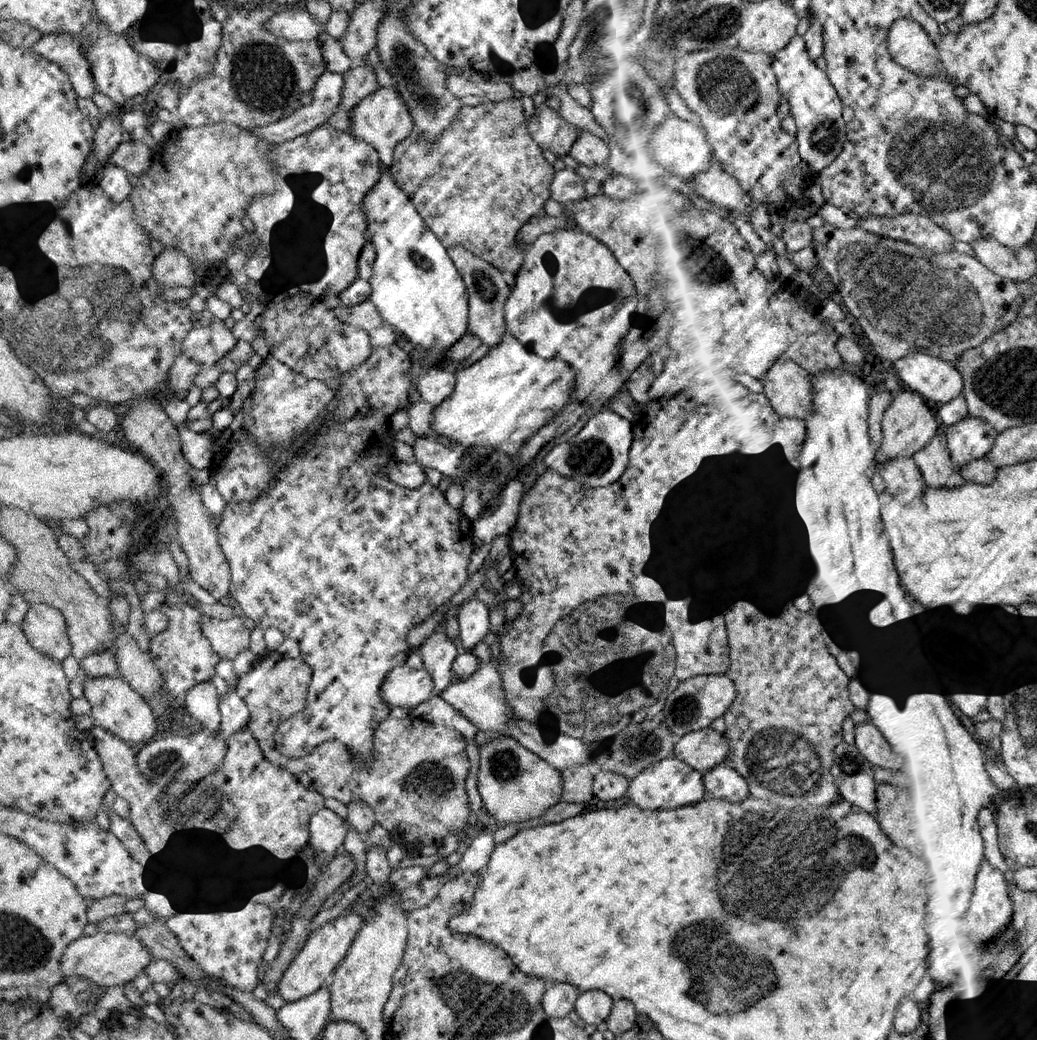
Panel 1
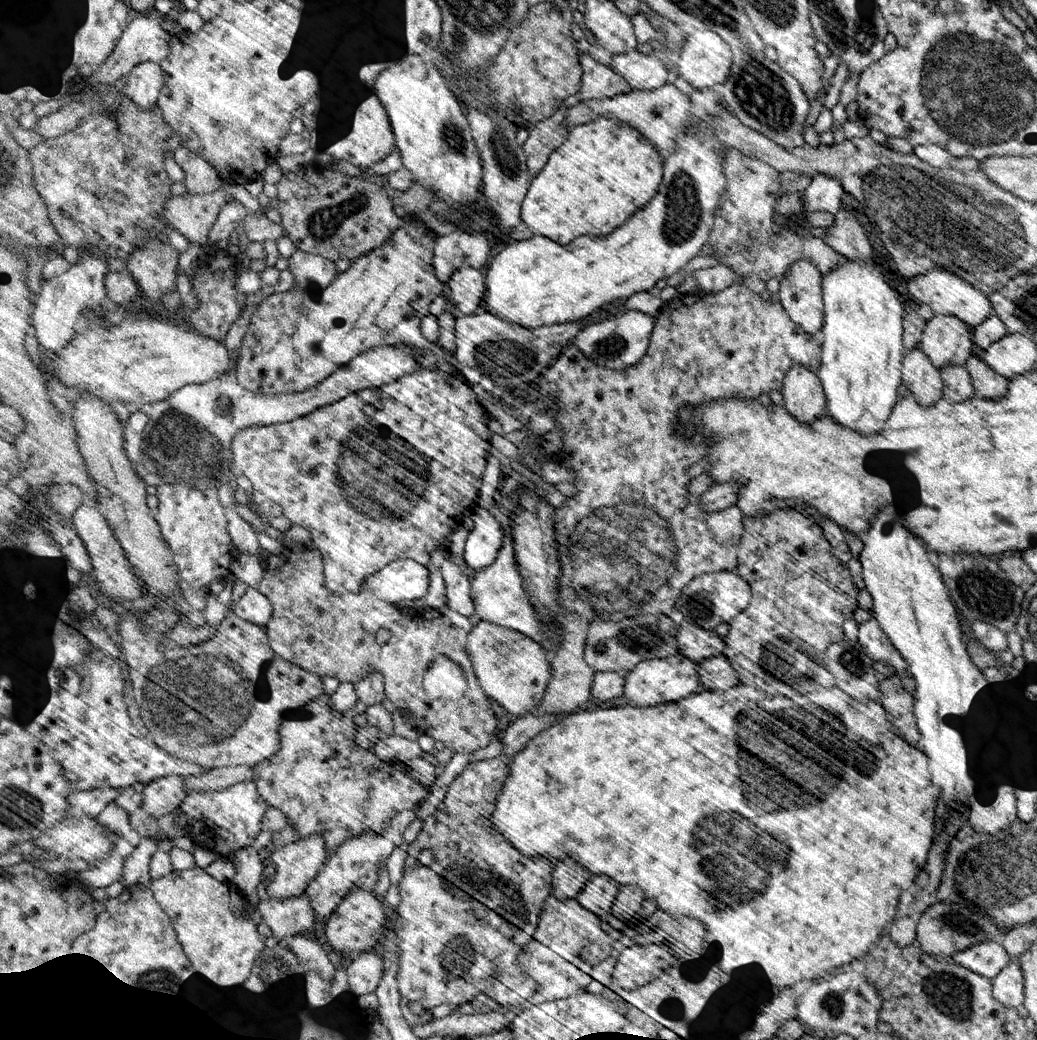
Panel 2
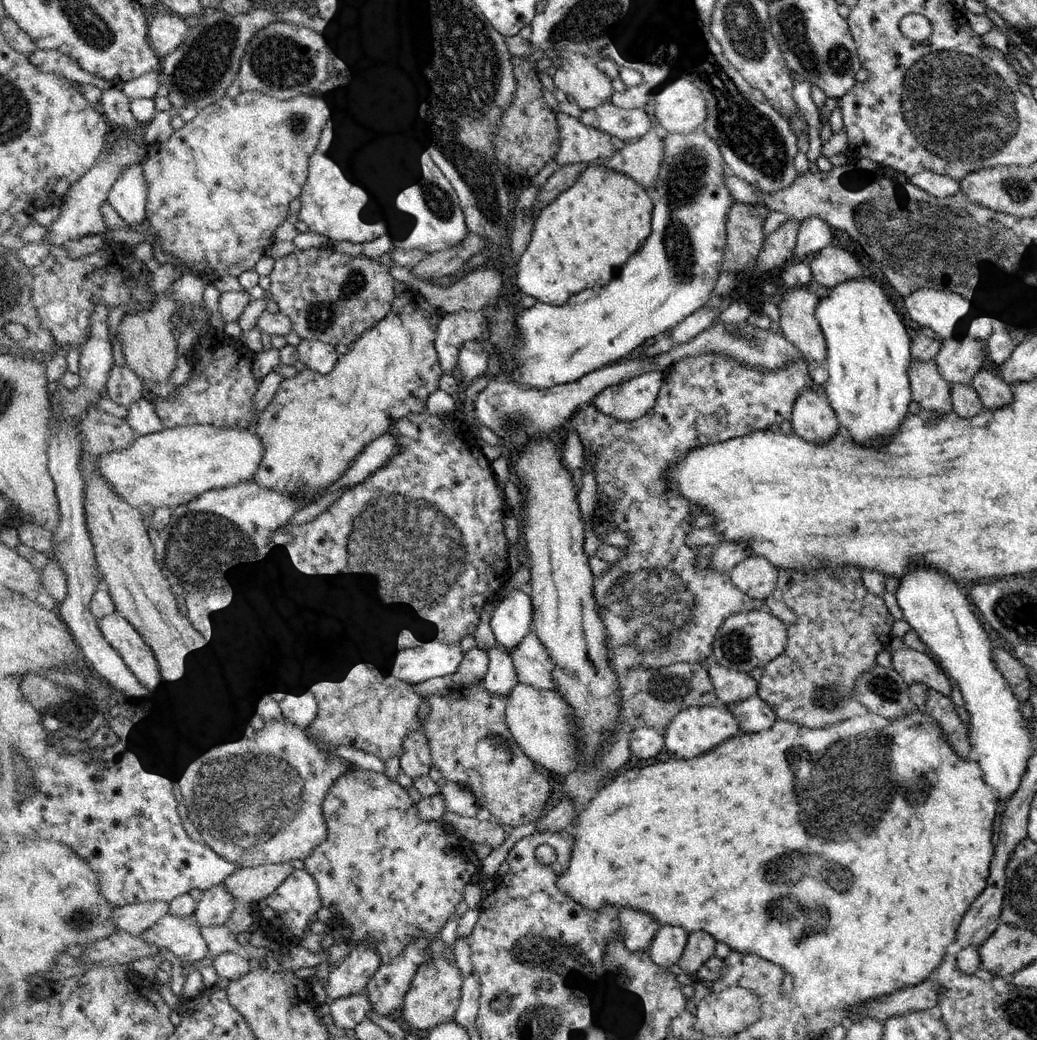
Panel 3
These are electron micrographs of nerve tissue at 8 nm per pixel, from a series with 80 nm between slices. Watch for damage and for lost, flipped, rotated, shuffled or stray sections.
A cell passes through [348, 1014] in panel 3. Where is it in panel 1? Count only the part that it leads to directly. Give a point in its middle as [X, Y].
[303, 1021]

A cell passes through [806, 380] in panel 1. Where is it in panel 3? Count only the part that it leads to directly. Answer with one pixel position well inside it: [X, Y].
[798, 313]

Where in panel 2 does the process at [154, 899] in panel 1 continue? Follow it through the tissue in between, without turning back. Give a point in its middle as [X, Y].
[165, 797]

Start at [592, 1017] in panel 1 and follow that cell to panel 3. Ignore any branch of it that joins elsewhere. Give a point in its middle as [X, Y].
[667, 947]

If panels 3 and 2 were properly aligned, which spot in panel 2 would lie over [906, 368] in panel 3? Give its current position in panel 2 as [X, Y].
[897, 341]

